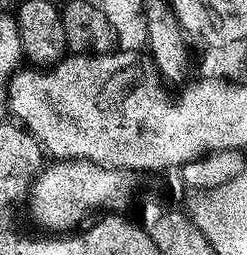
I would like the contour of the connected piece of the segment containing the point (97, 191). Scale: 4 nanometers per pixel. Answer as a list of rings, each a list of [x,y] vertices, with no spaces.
[[[56,160],[51,166],[51,164],[46,168],[46,171],[42,174],[41,180],[38,180],[35,185],[35,192],[33,195],[33,201],[35,197],[35,205],[37,208],[40,209],[41,212],[44,213],[45,216],[47,216],[47,221],[49,224],[52,225],[53,228],[52,230],[55,231],[71,231],[74,230],[77,226],[80,226],[83,222],[82,219],[84,215],[89,214],[92,209],[103,209],[99,211],[110,211],[113,213],[117,213],[126,209],[125,208],[131,201],[131,197],[133,195],[133,179],[134,177],[128,170],[119,170],[119,169],[107,169],[101,167],[99,164],[93,164],[89,163],[88,161],[85,160],[77,160],[77,161],[61,161],[61,160]]]

